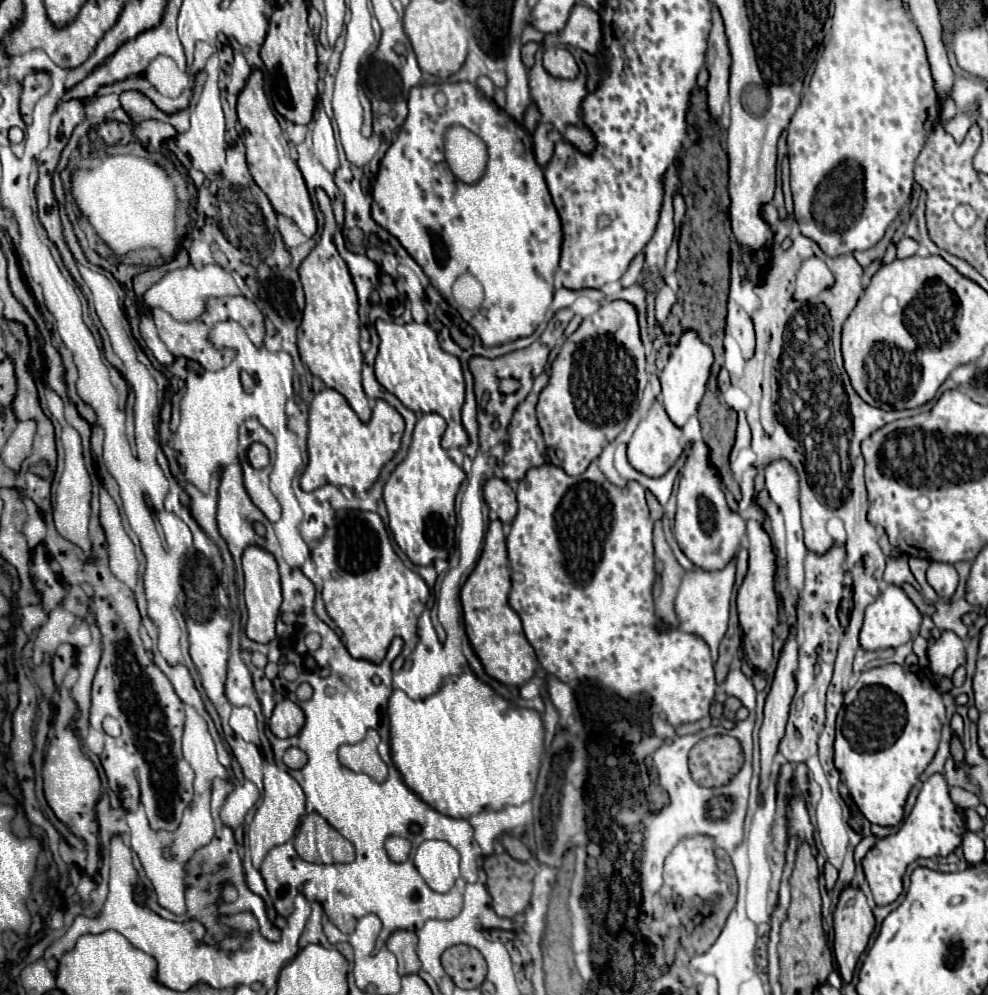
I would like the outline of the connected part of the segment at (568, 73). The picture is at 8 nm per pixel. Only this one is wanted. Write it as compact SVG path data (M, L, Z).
M552 46L544 52L544 66L552 76L558 78L576 78L580 74L574 56L562 46Z

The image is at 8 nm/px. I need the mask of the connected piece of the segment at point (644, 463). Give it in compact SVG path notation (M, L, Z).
M654 400L654 404L650 406L648 414L638 422L636 432L632 434L630 442L628 442L628 462L642 474L646 476L662 476L666 474L676 460L682 456L682 446L680 446L680 438L682 438L682 428L678 428L666 414L664 406Z

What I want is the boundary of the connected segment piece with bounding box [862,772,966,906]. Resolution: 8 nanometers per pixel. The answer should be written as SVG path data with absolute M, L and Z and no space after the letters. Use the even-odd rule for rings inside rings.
M942 772L932 774L922 784L922 790L916 798L912 812L904 820L904 826L894 836L878 840L862 858L864 874L870 884L874 902L878 906L894 902L903 891L906 866L920 856L938 856L938 854L948 856L960 846L964 832L966 832L966 818L964 812L950 798L950 786L946 782L946 776Z

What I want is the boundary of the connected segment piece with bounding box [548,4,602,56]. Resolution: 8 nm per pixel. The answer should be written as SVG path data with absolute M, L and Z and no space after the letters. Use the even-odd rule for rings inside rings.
M578 4L578 6L574 6L566 28L558 36L552 36L548 40L548 44L552 44L552 42L570 44L570 46L576 46L576 48L588 52L590 56L596 56L600 40L602 40L600 16L594 10L590 10L588 6Z

